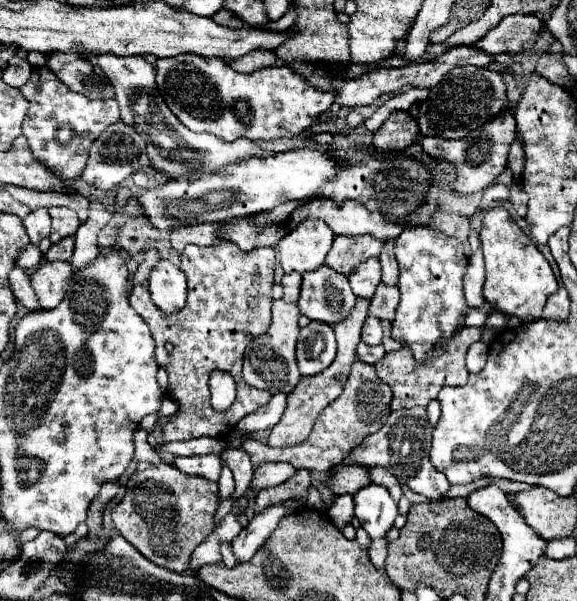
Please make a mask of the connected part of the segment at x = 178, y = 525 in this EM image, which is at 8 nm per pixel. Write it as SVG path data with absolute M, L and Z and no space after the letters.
M161 463L131 475L123 501L113 509L113 523L149 561L175 573L183 573L189 567L195 547L215 529L213 515L219 507L217 497L217 483Z

